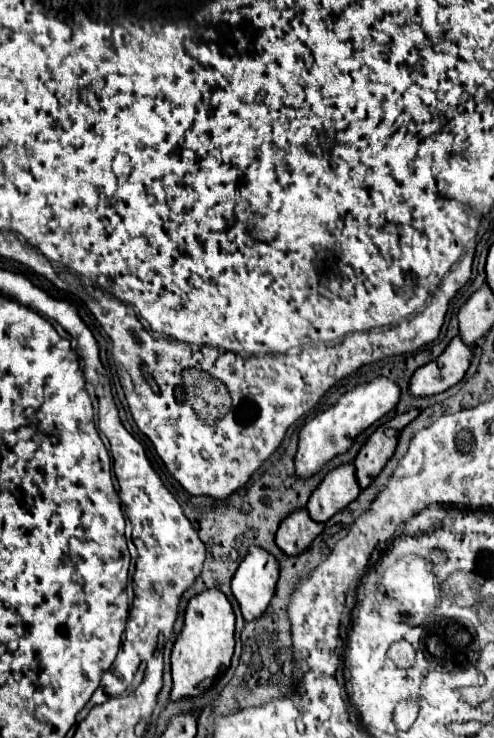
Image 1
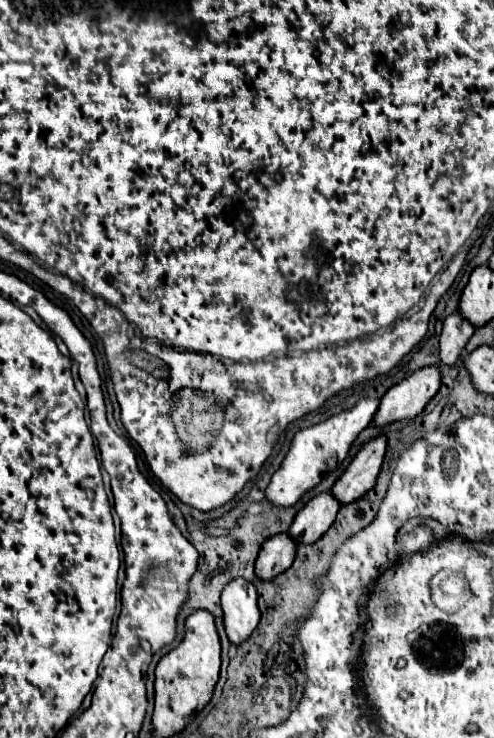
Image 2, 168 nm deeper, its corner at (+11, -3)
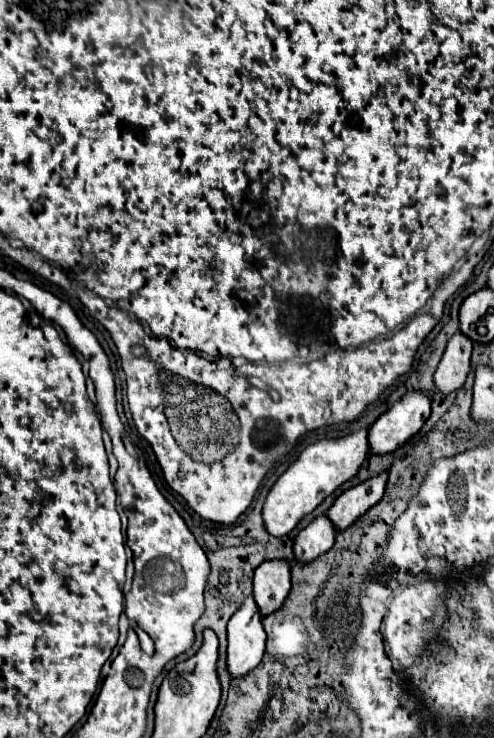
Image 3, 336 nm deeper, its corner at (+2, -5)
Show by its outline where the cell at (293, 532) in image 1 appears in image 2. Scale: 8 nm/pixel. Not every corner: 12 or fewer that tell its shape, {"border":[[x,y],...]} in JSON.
{"border":[[290,535],[270,537],[256,559],[256,577],[272,581],[292,565]]}

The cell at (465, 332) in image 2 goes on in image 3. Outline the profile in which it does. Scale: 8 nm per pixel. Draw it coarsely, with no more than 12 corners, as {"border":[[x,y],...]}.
{"border":[[457,331],[435,371],[443,393],[463,387],[473,341]]}

